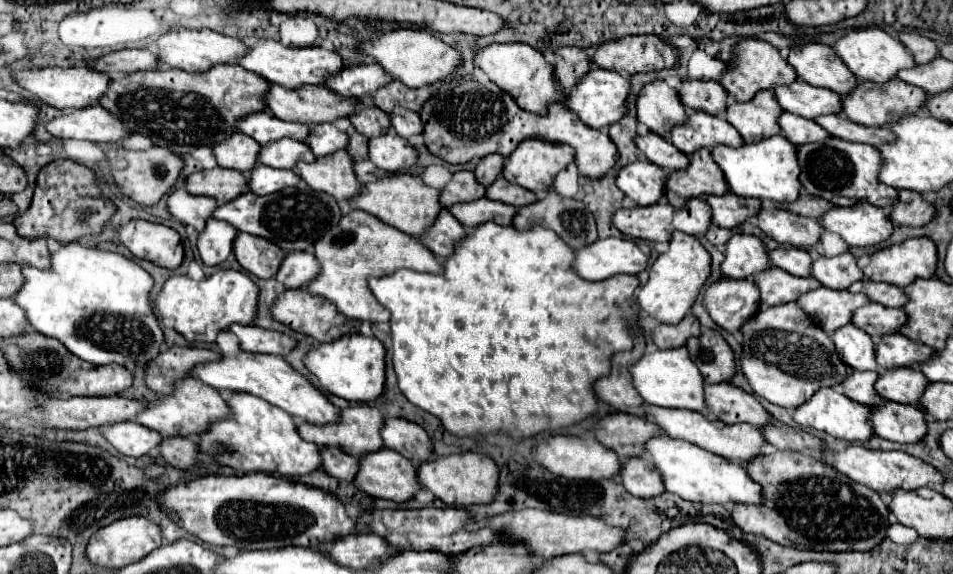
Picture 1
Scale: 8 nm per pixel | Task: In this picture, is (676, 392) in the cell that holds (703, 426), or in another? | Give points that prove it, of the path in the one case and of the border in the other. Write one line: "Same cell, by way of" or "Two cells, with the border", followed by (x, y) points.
Two cells, with the border (647, 405), (662, 408), (690, 409), (693, 411), (699, 411), (699, 413), (704, 413), (706, 416), (710, 415)

